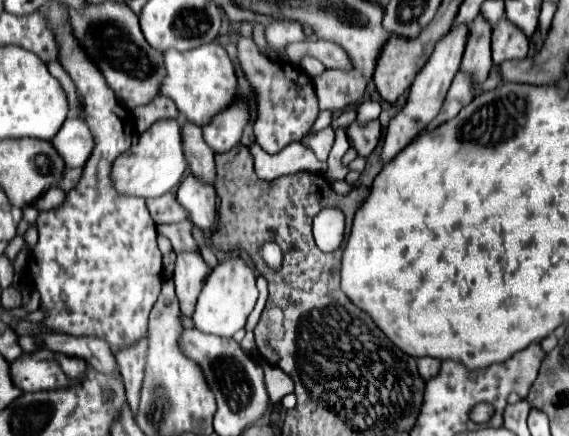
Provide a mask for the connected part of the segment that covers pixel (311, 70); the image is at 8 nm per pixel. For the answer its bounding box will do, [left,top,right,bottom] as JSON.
[300,56,324,76]

